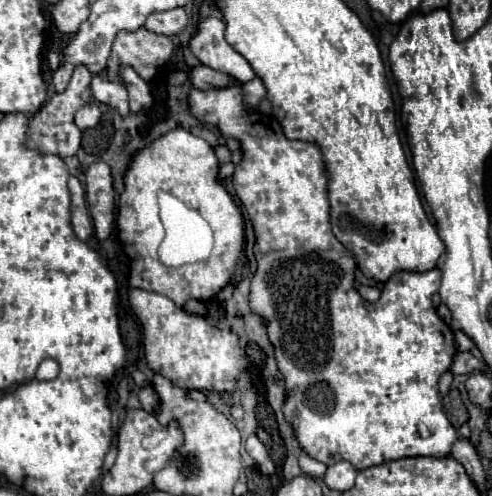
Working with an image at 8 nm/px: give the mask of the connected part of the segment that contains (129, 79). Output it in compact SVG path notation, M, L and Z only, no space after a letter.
M123 67L121 75L125 79L125 87L129 91L131 113L143 113L153 107L153 95L147 81L143 81L131 67Z

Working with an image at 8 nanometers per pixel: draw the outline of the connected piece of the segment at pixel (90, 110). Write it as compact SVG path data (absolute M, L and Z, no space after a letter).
M87 103L85 107L81 107L75 115L75 123L79 129L89 129L95 127L101 119L101 109L97 103Z

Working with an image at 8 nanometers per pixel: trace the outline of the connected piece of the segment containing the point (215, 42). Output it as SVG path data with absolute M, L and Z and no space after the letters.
M213 15L199 23L197 33L189 41L189 47L203 65L229 73L239 83L247 83L255 77L255 71L251 75L251 65L247 59L225 41L225 23Z

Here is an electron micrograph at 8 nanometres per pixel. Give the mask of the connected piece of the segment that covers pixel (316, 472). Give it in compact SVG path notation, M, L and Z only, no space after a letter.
M305 451L299 455L299 467L301 467L301 471L303 471L305 475L315 477L315 479L323 479L325 469L327 469L321 461L317 461L317 459L309 457Z

